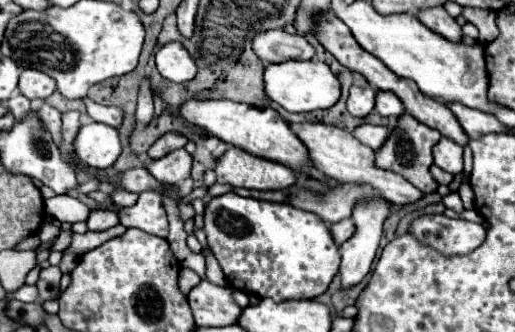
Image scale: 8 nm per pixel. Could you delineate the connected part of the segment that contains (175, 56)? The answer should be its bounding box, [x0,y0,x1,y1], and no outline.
[155,42,197,82]

